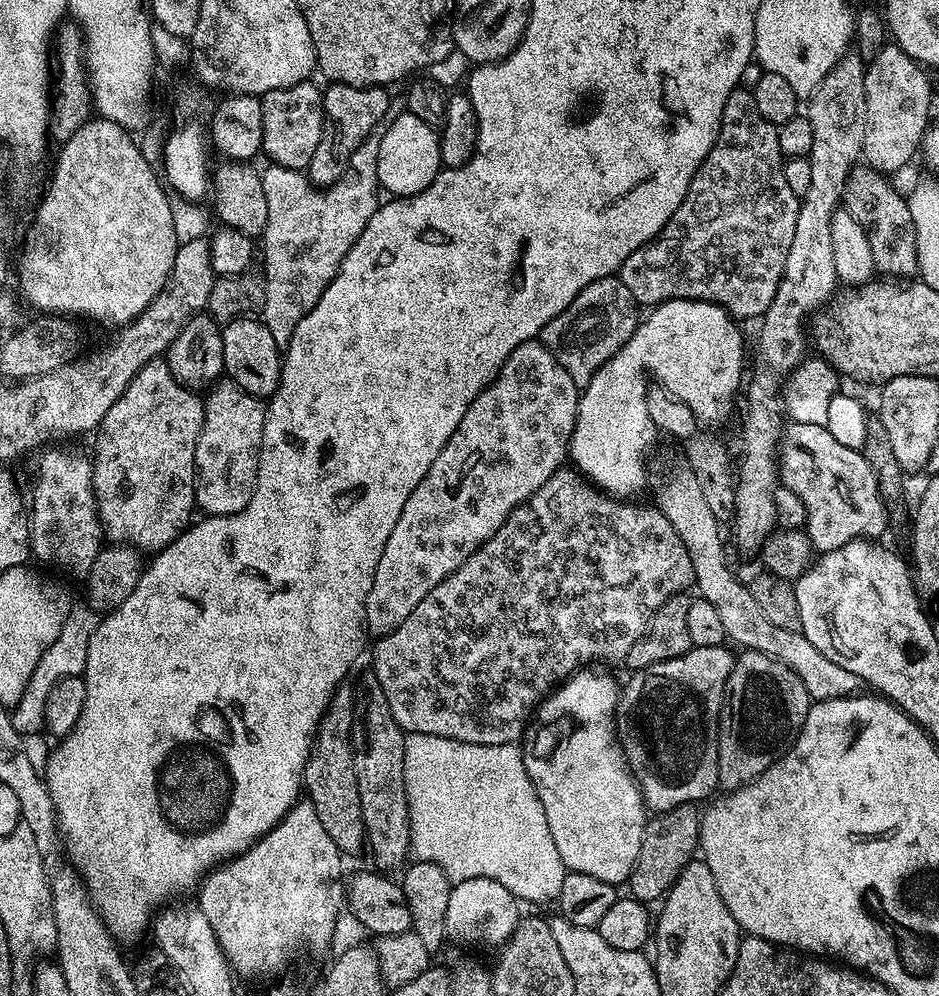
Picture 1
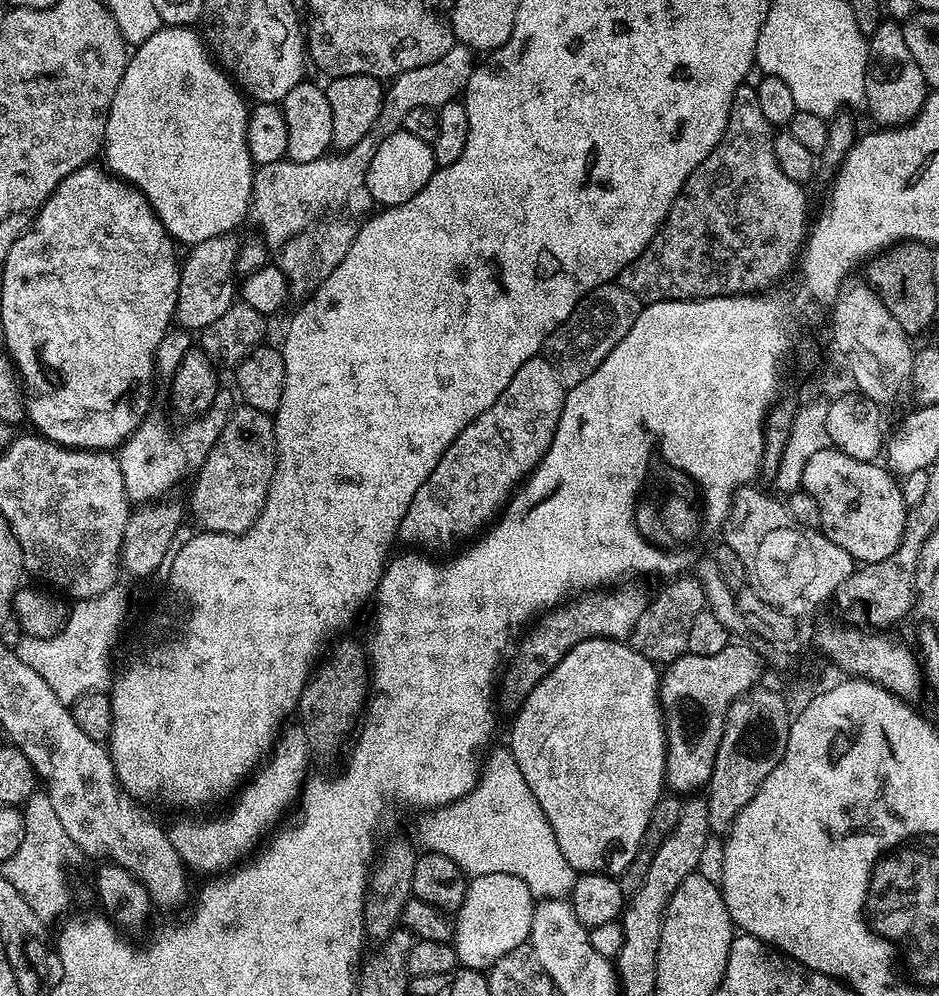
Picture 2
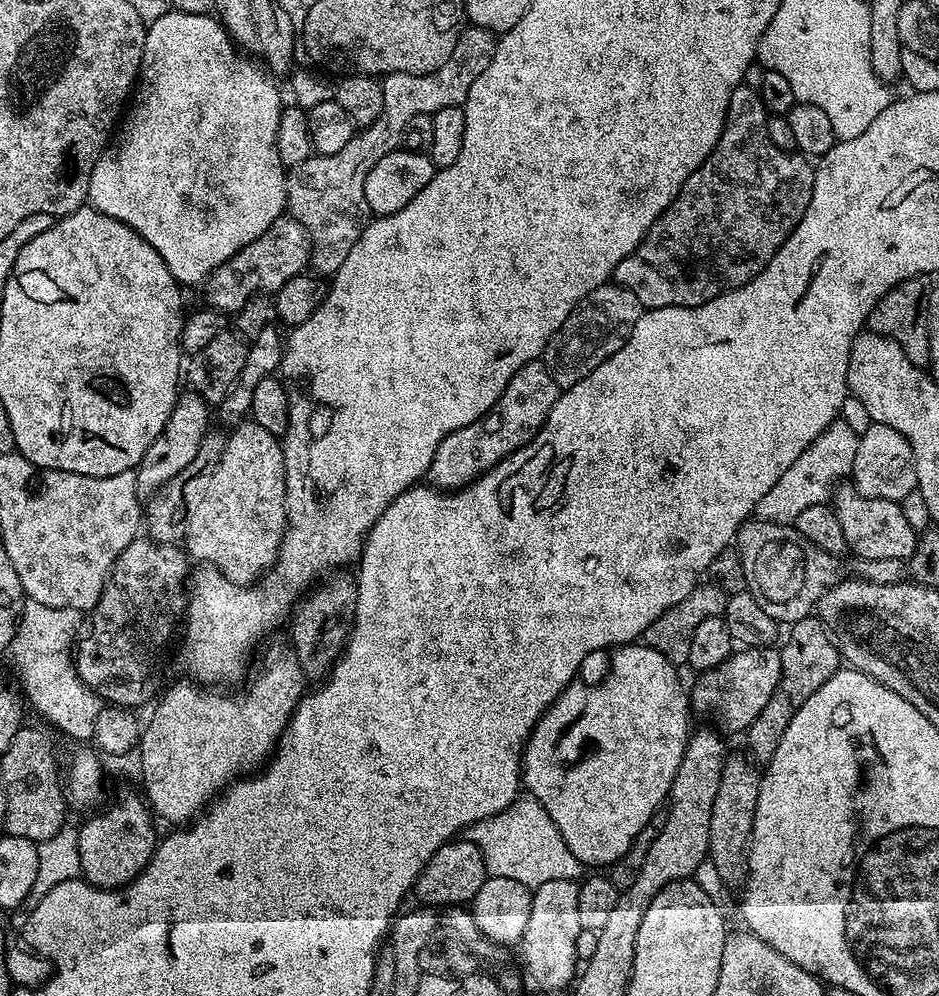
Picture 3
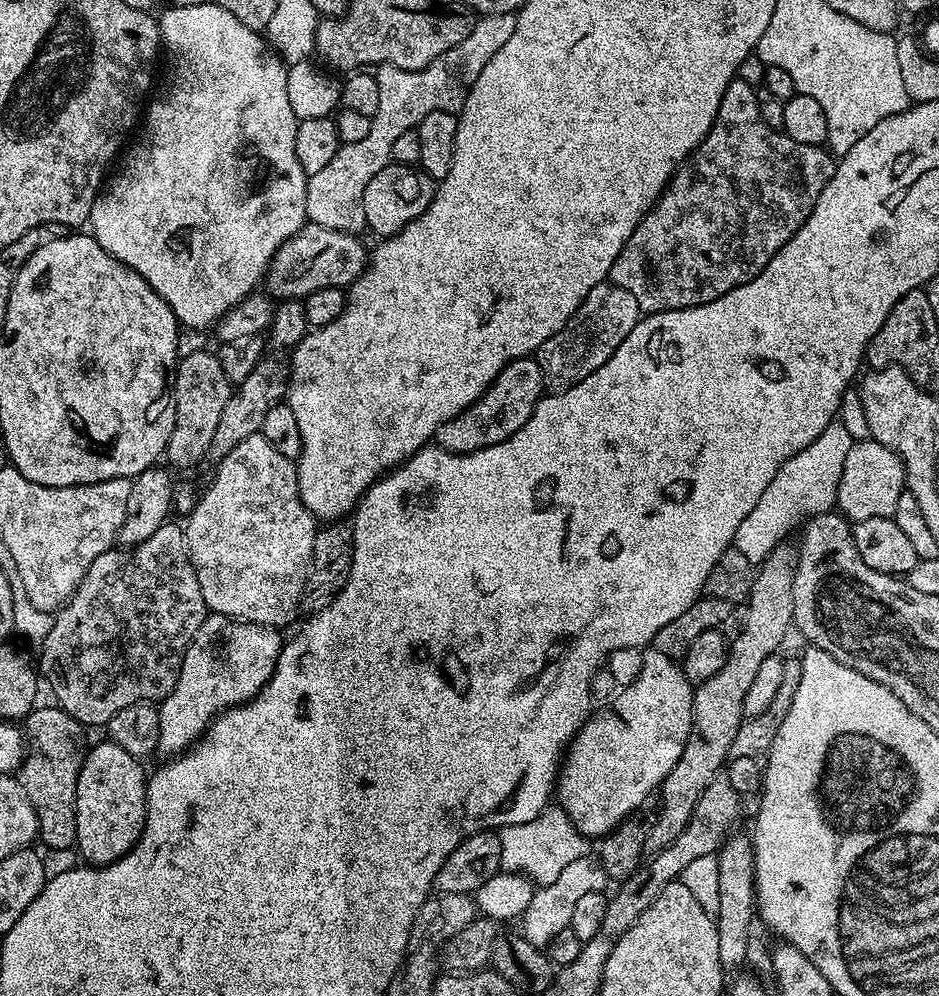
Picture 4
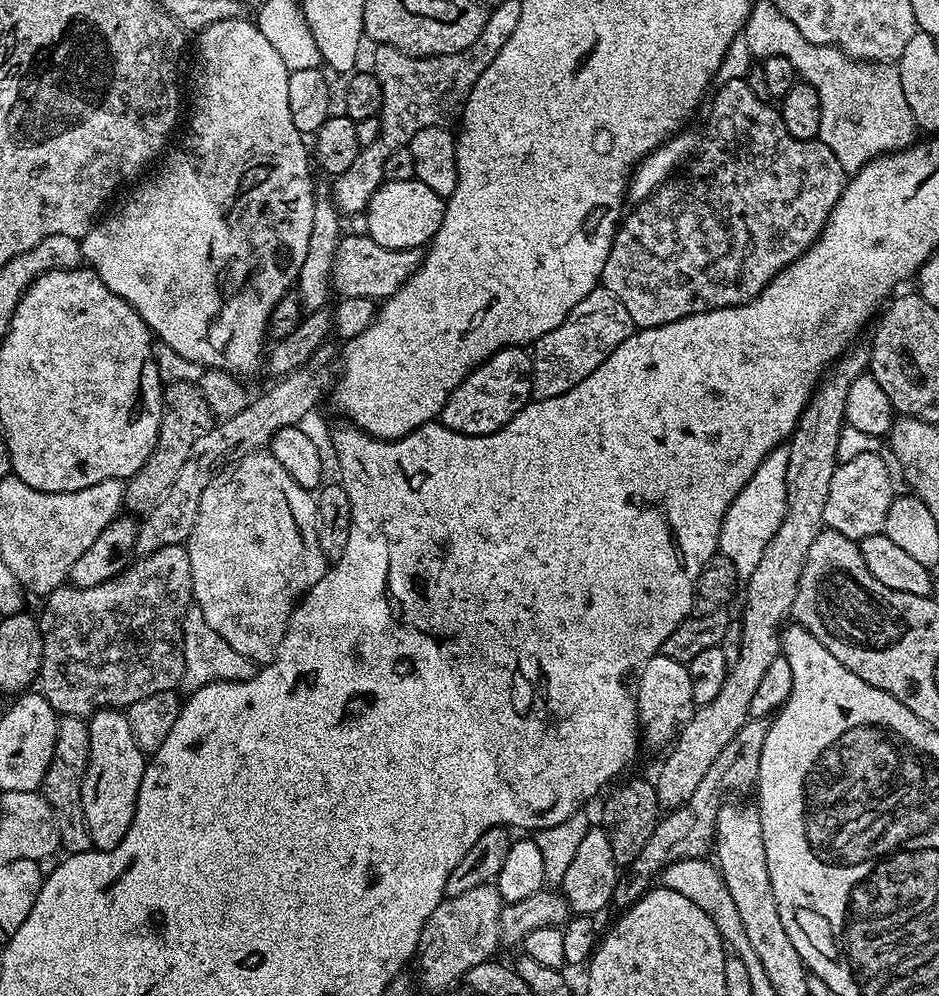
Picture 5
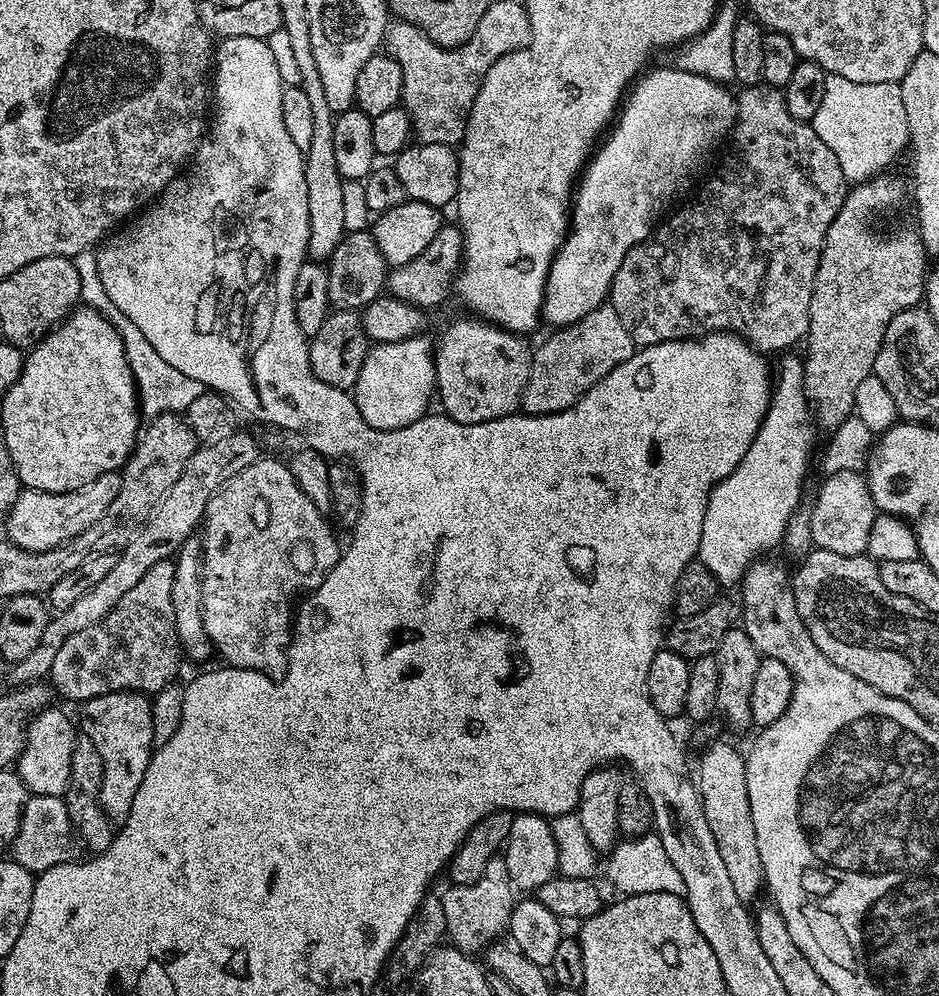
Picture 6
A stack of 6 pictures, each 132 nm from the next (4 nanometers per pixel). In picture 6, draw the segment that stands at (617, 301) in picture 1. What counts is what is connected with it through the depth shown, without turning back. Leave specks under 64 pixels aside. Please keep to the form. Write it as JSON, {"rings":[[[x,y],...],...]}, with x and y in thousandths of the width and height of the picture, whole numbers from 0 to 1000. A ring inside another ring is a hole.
{"rings":[[[651,307],[628,311],[624,319],[613,325],[597,328],[584,337],[567,353],[567,370],[560,384],[560,392],[554,401],[554,410],[564,418],[580,418],[603,412],[616,404],[618,397],[628,392],[654,367],[667,363],[675,352],[675,346],[662,319]]]}

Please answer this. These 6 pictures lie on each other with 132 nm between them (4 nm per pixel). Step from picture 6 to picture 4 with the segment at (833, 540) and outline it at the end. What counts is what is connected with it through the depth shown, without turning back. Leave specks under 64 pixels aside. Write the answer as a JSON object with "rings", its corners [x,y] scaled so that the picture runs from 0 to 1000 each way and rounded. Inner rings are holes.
{"rings":[[[931,441],[914,442],[901,459],[897,480],[892,484],[890,510],[904,524],[922,520],[950,520],[956,500],[965,492],[963,465],[944,448]]]}

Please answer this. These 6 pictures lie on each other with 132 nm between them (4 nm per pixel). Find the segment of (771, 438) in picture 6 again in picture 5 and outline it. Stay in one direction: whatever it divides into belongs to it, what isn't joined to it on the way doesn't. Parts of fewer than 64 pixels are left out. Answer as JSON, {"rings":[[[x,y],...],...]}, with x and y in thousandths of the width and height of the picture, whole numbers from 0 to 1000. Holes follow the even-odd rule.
{"rings":[[[832,448],[819,454],[807,472],[803,472],[799,484],[794,484],[782,504],[777,504],[769,520],[765,554],[782,566],[782,572],[788,580],[803,576],[807,560],[812,560],[812,552],[816,552],[816,544],[820,544],[820,540],[824,540],[824,532],[833,528],[833,520],[837,516],[838,463],[838,449]]]}

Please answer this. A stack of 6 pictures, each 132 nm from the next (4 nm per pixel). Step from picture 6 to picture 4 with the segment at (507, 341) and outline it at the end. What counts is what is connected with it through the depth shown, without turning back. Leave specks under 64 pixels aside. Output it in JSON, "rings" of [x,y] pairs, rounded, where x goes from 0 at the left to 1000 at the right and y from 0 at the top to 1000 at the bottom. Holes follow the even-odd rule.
{"rings":[[[569,359],[543,363],[502,408],[464,429],[463,445],[477,454],[489,456],[539,444],[547,435],[556,432],[556,428],[560,428],[569,408],[580,394],[579,381]]]}

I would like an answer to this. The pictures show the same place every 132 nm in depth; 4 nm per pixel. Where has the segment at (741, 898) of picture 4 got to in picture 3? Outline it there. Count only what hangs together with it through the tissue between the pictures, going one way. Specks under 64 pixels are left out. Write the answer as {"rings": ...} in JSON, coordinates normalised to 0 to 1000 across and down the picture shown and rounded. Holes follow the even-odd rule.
{"rings":[[[776,758],[772,762],[769,769],[769,785],[765,785],[765,798],[760,800],[760,809],[756,817],[754,862],[760,865],[771,892],[775,894],[787,893],[794,883],[797,845],[801,842],[801,826],[807,809],[809,792],[810,776],[806,768],[789,759]]]}

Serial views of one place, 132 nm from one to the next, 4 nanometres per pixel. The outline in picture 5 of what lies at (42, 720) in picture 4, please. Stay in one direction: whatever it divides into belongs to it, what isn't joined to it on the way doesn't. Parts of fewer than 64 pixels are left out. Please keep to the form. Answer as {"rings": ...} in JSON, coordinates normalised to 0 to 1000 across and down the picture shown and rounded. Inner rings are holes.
{"rings":[[[84,719],[67,720],[60,738],[58,761],[53,761],[53,769],[49,773],[45,797],[55,811],[60,822],[60,836],[64,842],[64,851],[72,857],[93,855],[98,851],[96,833],[92,829],[92,821],[87,817],[87,781],[92,777],[95,761],[96,737],[93,726]]]}

